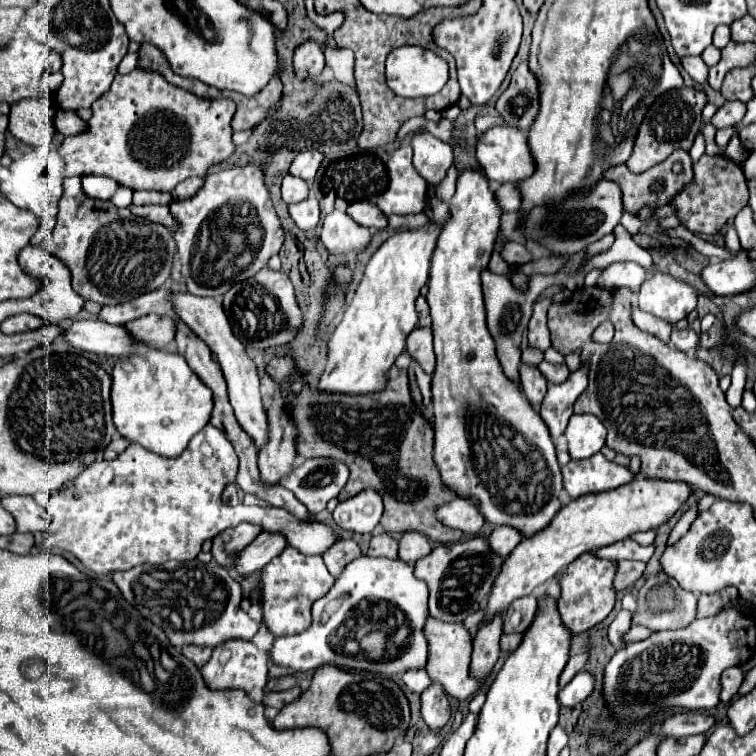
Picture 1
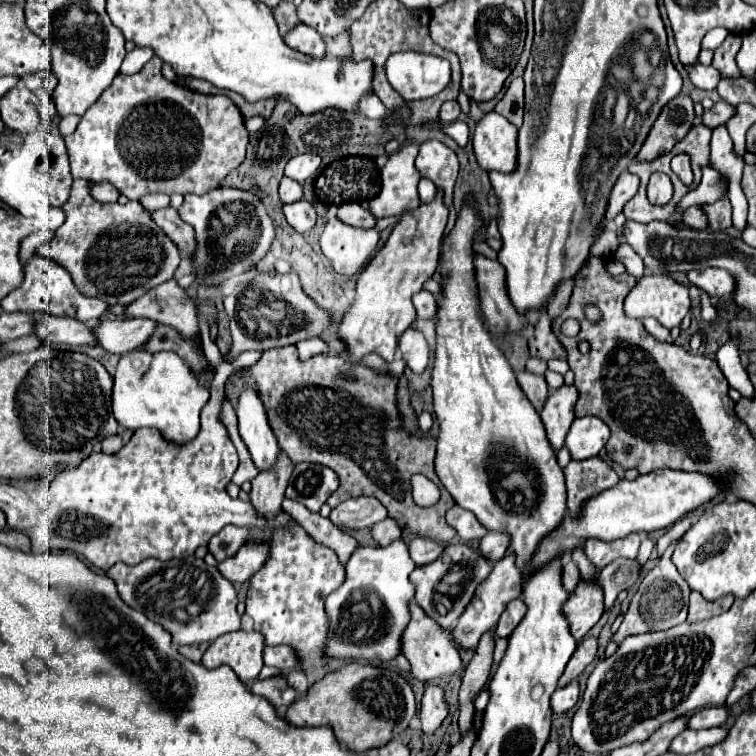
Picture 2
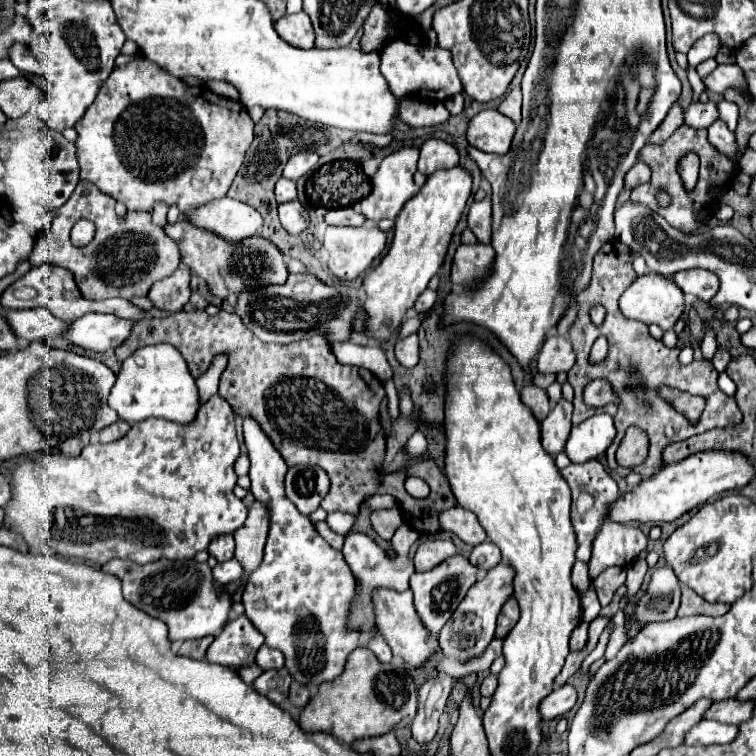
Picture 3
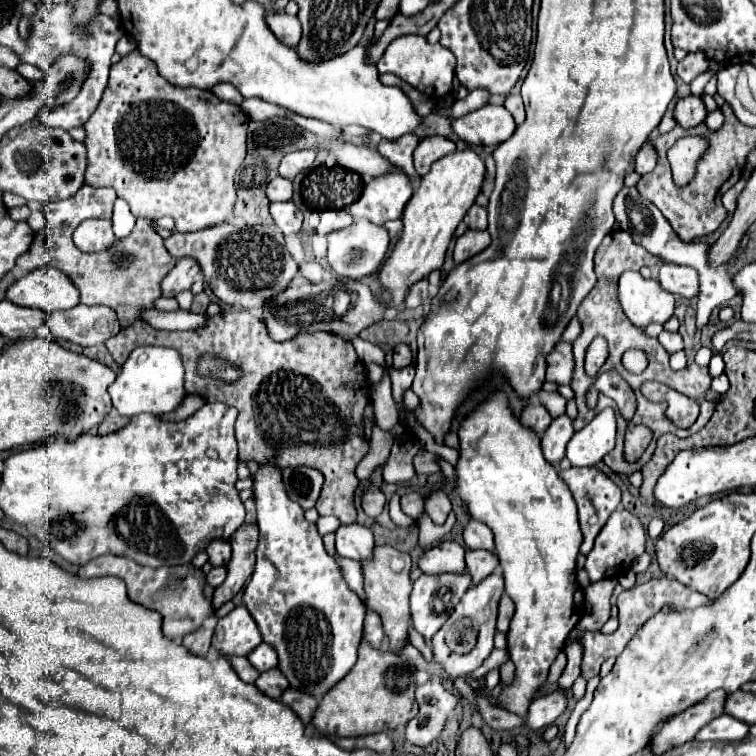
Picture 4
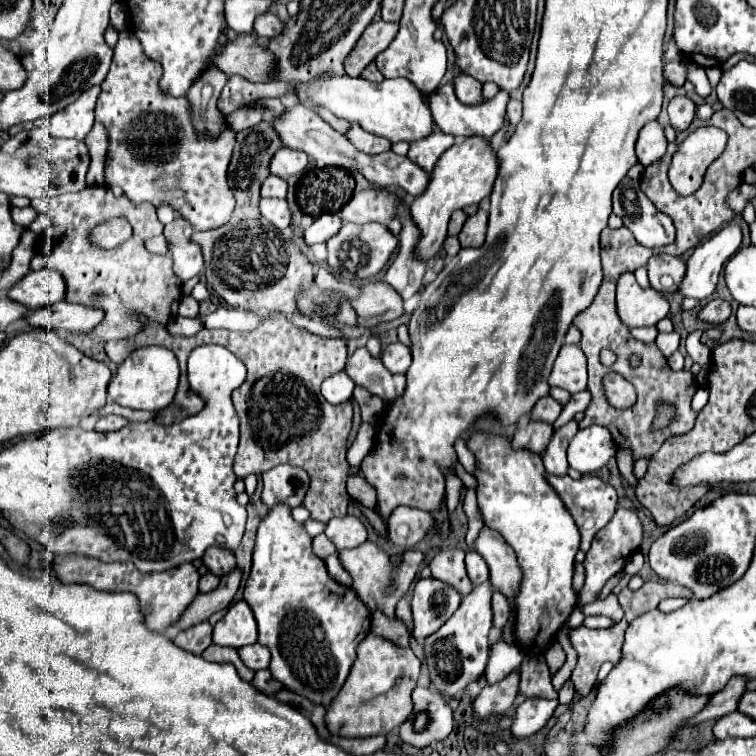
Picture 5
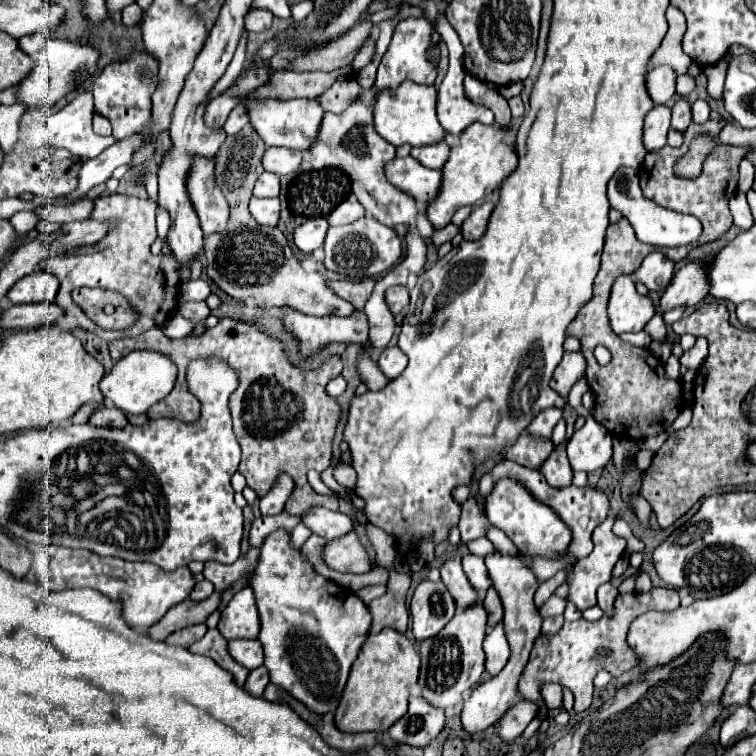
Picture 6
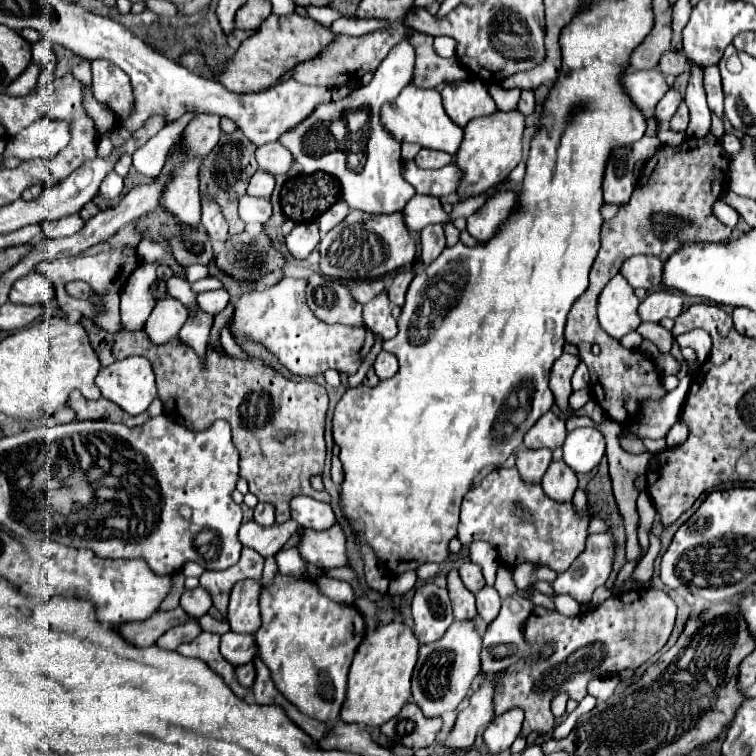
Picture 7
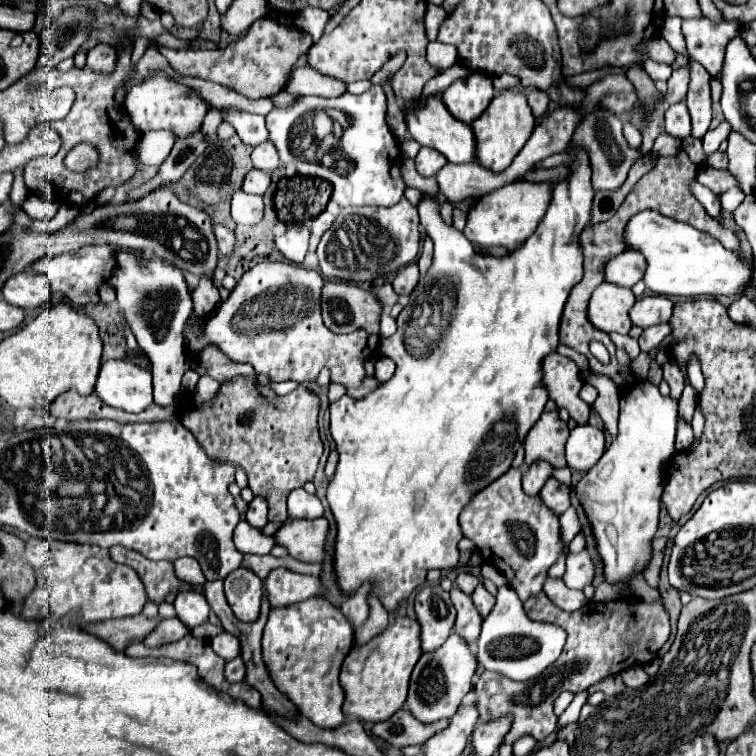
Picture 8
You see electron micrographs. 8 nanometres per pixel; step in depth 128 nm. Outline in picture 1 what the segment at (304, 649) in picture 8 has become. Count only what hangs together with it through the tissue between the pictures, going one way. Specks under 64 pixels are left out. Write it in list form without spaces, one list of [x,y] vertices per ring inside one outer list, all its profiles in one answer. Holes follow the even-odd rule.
[[[178,292],[170,296],[172,302],[172,310],[174,314],[198,336],[202,338],[210,352],[216,356],[224,380],[228,384],[228,396],[230,396],[230,404],[234,408],[234,414],[240,422],[240,426],[244,426],[244,430],[248,430],[248,434],[254,438],[256,446],[262,446],[266,442],[268,436],[268,418],[264,414],[264,406],[262,406],[262,398],[260,398],[260,382],[258,382],[258,372],[256,372],[256,364],[252,362],[252,358],[246,354],[244,344],[232,334],[228,316],[224,314],[224,308],[220,304],[220,300],[216,298],[204,298],[204,296],[194,296],[188,292]],[[286,546],[286,550],[268,566],[264,566],[262,572],[262,606],[266,628],[276,636],[298,634],[312,620],[310,618],[312,602],[322,598],[332,588],[332,584],[334,578],[328,572],[322,558],[304,556],[298,550],[292,550],[292,546]]]

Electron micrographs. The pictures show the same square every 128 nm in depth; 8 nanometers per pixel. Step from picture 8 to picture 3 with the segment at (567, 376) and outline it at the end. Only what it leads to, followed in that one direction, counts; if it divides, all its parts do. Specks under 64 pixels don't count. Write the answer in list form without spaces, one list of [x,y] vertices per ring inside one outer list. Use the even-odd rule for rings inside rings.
[[[548,334],[544,338],[544,344],[538,352],[536,364],[538,372],[560,372],[560,370],[570,370],[574,366],[574,350],[566,336],[560,334]]]

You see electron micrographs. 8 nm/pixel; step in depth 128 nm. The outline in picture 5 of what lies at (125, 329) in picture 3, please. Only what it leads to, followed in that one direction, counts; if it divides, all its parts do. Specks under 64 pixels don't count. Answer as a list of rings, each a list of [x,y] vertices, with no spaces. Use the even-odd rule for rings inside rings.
[[[58,302],[56,306],[32,310],[28,312],[26,318],[26,322],[34,328],[72,334],[90,334],[102,320],[104,320],[102,308],[90,308],[70,302]]]

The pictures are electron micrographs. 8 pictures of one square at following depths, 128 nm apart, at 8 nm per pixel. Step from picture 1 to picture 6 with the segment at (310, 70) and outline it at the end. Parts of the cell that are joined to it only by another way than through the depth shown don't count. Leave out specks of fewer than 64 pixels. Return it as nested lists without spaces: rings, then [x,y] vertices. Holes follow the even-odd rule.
[[[250,10],[244,18],[244,24],[248,32],[264,32],[272,26],[272,18],[274,16],[268,10]]]

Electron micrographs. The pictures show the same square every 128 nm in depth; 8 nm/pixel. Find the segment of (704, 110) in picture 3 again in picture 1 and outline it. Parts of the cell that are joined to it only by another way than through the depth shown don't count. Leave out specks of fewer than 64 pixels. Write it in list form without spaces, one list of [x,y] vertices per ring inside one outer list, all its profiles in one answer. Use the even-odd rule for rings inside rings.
[[[738,100],[726,102],[726,104],[724,104],[722,108],[718,108],[718,112],[714,114],[712,124],[714,124],[716,128],[736,126],[736,124],[742,122],[744,114],[746,114],[746,104],[744,104],[744,102],[738,102]]]

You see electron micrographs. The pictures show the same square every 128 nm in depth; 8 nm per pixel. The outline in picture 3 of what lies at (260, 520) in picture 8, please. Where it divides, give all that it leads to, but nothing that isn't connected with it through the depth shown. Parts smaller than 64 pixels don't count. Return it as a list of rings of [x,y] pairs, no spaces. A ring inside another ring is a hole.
[[[292,466],[288,468],[286,498],[300,510],[300,514],[310,516],[330,490],[330,478],[320,466]]]

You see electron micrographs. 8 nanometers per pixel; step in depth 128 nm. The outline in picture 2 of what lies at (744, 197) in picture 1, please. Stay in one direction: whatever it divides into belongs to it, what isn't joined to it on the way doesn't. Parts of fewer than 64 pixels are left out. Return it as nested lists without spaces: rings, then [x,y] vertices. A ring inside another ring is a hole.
[[[724,196],[720,200],[716,200],[714,204],[702,204],[702,212],[708,218],[708,228],[710,230],[728,230],[732,226],[732,206],[730,200]]]

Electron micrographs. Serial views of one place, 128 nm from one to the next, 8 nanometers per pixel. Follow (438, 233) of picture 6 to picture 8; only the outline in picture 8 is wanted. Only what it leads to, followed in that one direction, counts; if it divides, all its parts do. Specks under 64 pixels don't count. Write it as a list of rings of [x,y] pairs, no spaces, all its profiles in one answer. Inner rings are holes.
[[[426,236],[426,238],[424,238],[424,242],[422,242],[422,254],[420,254],[420,258],[418,258],[420,276],[424,276],[424,274],[426,274],[426,270],[428,270],[430,262],[432,262],[432,240]]]

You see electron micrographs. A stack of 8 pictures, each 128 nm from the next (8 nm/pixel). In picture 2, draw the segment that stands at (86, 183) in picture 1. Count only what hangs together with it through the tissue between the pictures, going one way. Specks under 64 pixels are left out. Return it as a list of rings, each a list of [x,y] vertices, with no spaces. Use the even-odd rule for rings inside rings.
[[[90,182],[92,198],[98,202],[116,202],[120,192],[110,182]]]

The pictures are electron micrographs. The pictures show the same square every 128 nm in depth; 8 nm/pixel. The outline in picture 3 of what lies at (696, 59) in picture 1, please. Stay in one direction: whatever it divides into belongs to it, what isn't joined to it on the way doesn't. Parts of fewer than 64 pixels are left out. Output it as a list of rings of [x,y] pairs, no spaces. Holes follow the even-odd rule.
[[[722,64],[716,66],[704,80],[706,90],[722,94],[726,88],[744,88],[744,76],[740,74],[740,68],[736,64]]]

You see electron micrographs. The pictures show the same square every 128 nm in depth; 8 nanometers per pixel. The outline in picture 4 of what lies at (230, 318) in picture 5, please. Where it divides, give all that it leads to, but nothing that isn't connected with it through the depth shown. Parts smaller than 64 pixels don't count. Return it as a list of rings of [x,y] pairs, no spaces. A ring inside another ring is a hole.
[[[142,310],[140,320],[148,322],[150,326],[156,326],[158,330],[194,330],[204,326],[206,314],[192,314],[186,310],[176,312],[160,312],[160,310]]]

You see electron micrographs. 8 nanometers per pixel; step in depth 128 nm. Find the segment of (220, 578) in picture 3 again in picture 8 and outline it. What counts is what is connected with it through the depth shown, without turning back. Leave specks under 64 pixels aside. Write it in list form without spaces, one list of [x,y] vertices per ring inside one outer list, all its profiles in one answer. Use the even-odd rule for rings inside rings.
[[[180,592],[176,596],[174,608],[176,608],[178,618],[188,628],[204,624],[208,620],[208,612],[210,612],[210,606],[208,606],[204,594],[196,594],[196,592]]]

